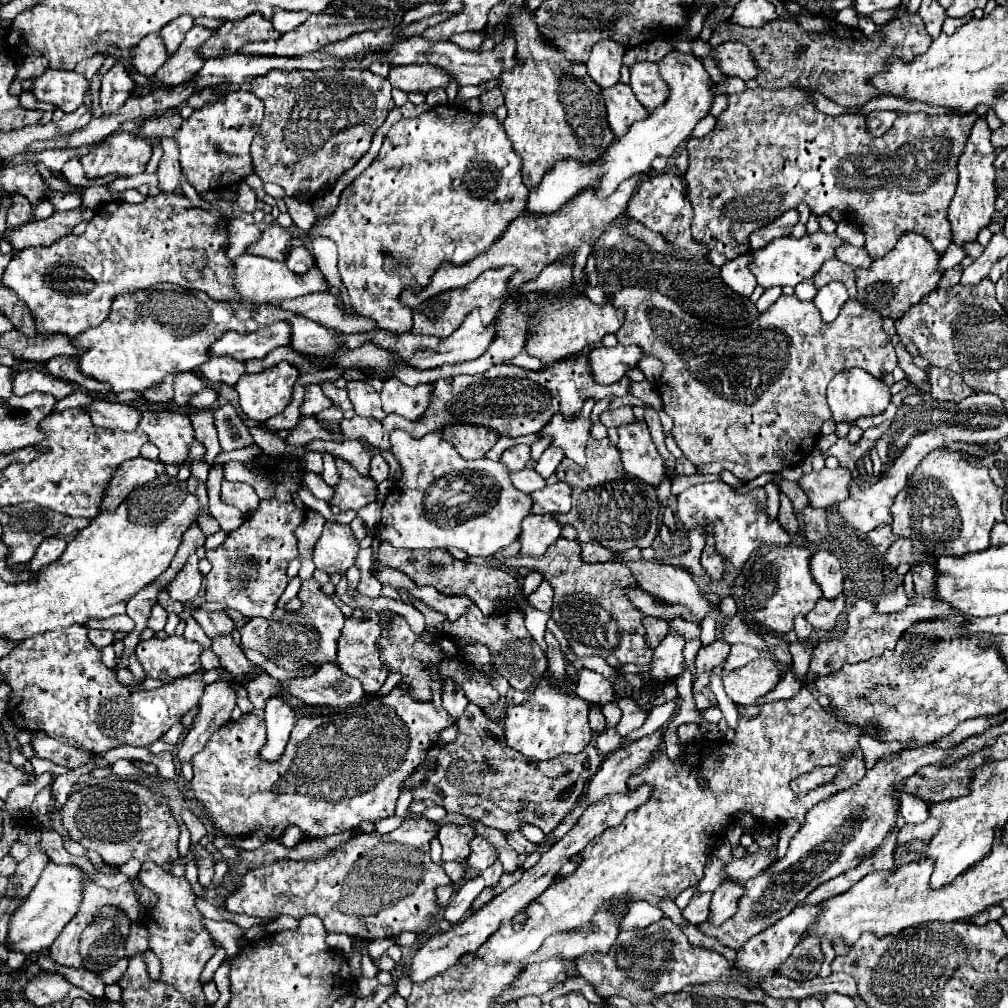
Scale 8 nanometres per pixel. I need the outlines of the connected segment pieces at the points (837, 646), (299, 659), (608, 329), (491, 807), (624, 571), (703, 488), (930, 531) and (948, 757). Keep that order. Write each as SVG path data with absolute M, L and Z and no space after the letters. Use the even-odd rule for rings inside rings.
M915 563L915 565L911 565L911 573L913 573L915 589L917 589L916 601L901 611L891 613L891 615L877 615L873 611L875 605L869 599L855 599L853 601L853 605L847 609L847 627L843 631L843 637L841 637L841 631L839 631L829 641L821 641L813 649L811 671L815 675L829 675L829 673L837 671L839 667L843 667L845 663L859 663L859 661L867 661L871 657L879 657L883 651L893 649L897 637L901 637L901 633L905 633L905 629L909 629L909 625L913 621L933 619L933 617L947 617L949 613L957 613L949 605L938 603L933 599L933 595L931 595L933 575L937 571L929 563Z
M313 577L303 581L297 597L301 599L301 607L297 611L287 611L285 607L277 607L271 617L267 619L255 617L255 619L249 619L243 627L239 627L241 645L245 649L257 649L281 669L299 673L293 679L309 677L319 669L321 663L337 659L337 641L341 637L341 629L345 623L345 615L335 605L333 597L323 593L321 583L315 581ZM311 667L313 667L313 673L307 673L307 669Z
M587 295L563 297L557 303L539 311L529 323L529 339L525 343L525 351L531 357L537 357L543 365L553 365L563 357L579 353L589 343L599 343L605 333L617 333L623 321L623 311L615 309L605 295L605 305L595 305Z
M467 705L455 725L459 729L457 739L445 747L429 747L425 759L403 781L401 789L409 789L415 801L431 799L449 813L479 819L483 825L503 833L517 831L523 821L549 833L561 821L561 815L569 813L577 803L577 797L581 797L585 785L603 763L593 745L587 745L577 755L559 755L549 761L527 759L507 747L503 727L491 721L477 705Z
M559 537L549 545L547 553L541 557L517 555L515 561L505 561L505 567L519 569L527 567L539 571L555 589L553 613L551 617L563 629L569 647L577 657L599 655L603 659L617 657L621 663L649 665L653 649L647 643L647 631L643 627L645 615L631 603L625 589L639 587L633 571L621 563L585 563L581 557L579 541L569 541Z
M723 481L693 485L679 495L677 507L677 517L687 531L691 531L695 525L701 525L703 529L707 529L709 523L713 525L715 551L735 569L741 569L747 559L757 551L757 547L791 545L791 533L779 523L777 517L769 519L767 515L767 493L763 487L739 493Z
M933 451L921 459L915 473L909 477L907 489L895 497L891 527L897 537L913 539L913 547L927 557L937 559L941 555L985 551L991 545L991 529L1005 521L1001 497L1003 491L993 483L987 469L967 465L959 451Z
M963 741L949 749L941 749L937 745L901 749L893 753L891 759L879 759L871 769L867 769L865 777L859 783L839 791L829 801L821 801L805 815L801 829L789 843L787 855L777 861L771 871L759 873L757 877L753 877L753 881L745 883L745 893L739 901L739 909L729 921L719 927L705 921L699 925L699 929L705 935L717 937L723 945L735 951L741 949L741 945L745 945L745 941L749 941L753 935L789 915L795 905L805 899L817 885L853 869L867 851L883 843L885 835L893 829L893 823L897 819L897 803L891 797L895 791L895 783L903 781L925 765L953 763L967 753L969 747L967 741Z

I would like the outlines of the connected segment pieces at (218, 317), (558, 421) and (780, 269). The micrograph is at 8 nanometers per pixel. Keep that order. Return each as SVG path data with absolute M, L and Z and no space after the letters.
M155 285L149 289L135 289L119 293L113 299L111 313L107 319L79 335L73 337L73 345L83 349L79 359L79 371L97 381L109 383L115 395L123 391L145 391L147 387L159 383L167 373L191 371L191 363L199 367L207 361L207 351L213 341L217 341L225 331L245 331L245 325L233 315L229 307L211 297L205 297L201 291L187 291L177 285Z
M585 401L581 413L569 421L565 421L561 415L553 417L549 425L545 425L545 429L539 433L539 437L553 437L551 447L559 447L565 453L565 457L569 457L577 465L585 465L585 445L591 429L589 413L593 405L595 401Z
M817 231L817 233L807 233L803 235L801 239L793 239L793 237L781 237L781 239L775 239L771 241L765 249L753 249L751 251L751 273L757 277L757 283L761 287L785 287L785 285L797 285L799 281L803 279L809 279L813 277L819 267L823 265L825 259L833 257L835 255L835 247L839 247L843 241L833 233L833 235L827 235L823 231Z

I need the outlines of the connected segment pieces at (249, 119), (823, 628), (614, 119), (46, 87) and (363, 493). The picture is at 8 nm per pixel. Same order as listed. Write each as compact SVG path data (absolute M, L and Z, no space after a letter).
M233 91L221 103L213 103L213 105L205 105L201 109L195 109L189 119L183 119L179 115L179 111L169 111L167 109L159 117L145 119L137 129L139 129L139 135L145 137L145 139L149 139L149 137L153 137L153 139L161 139L161 137L175 139L177 145L179 145L179 161L181 161L183 175L195 187L195 191L199 195L203 195L207 191L227 189L227 187L243 181L247 175L253 173L249 145L251 145L261 121L263 121L263 103L249 91Z
M841 593L835 599L821 599L817 601L815 609L805 615L805 619L813 625L817 633L831 633L835 627L841 625L841 617L845 611L845 595Z
M625 83L603 89L603 95L607 105L607 121L615 137L621 137L621 133L625 133L633 121L641 121L649 115L649 111L637 101L637 97L633 97L631 87Z
M47 69L41 77L35 79L33 95L39 101L47 101L51 105L61 107L65 113L77 109L83 101L83 93L89 83L81 73L63 71L63 69Z
M335 457L335 465L339 471L339 483L333 487L333 497L327 501L329 507L359 511L377 499L377 481L371 475L359 475L359 471L341 457Z

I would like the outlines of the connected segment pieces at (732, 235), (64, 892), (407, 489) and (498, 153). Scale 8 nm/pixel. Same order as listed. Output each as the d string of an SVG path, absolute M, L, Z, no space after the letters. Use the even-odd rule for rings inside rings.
M757 87L757 89L745 89L743 93L729 95L727 97L727 109L717 115L715 129L711 133L707 133L705 137L701 137L701 139L689 137L685 141L685 149L689 153L689 165L687 165L685 179L689 183L689 201L693 205L693 223L691 223L693 237L703 247L707 247L709 261L715 267L721 267L725 261L729 261L733 257L739 257L739 255L743 255L743 253L747 253L751 249L749 247L749 235L753 231L769 225L771 221L775 221L777 217L781 217L785 211L797 209L799 203L805 203L811 209L811 213L817 215L817 217L829 213L831 209L837 209L839 213L847 215L847 209L849 209L849 219L865 235L865 249L871 255L871 259L877 259L877 257L883 257L885 253L889 253L895 247L895 243L899 241L899 237L903 233L909 233L909 231L927 237L929 243L935 247L935 251L939 255L943 255L943 251L951 243L949 241L951 229L949 229L949 221L947 221L947 207L949 207L949 201L953 199L953 193L955 193L955 187L957 187L957 161L959 161L961 153L965 151L967 137L969 137L969 133L971 133L971 129L973 129L973 125L975 125L977 119L979 119L977 113L969 113L965 117L945 117L945 115L927 115L927 113L901 113L895 119L893 127L883 137L873 137L867 131L867 127L865 127L865 117L863 115L853 115L853 113L839 115L839 117L825 115L825 113L821 113L815 107L815 103L811 101L811 97L809 97L809 93L805 89L785 87L785 89L771 91L771 89Z
M49 863L45 867L45 871L41 873L37 885L29 893L29 897L11 915L5 949L9 953L31 955L31 953L51 947L51 943L57 939L57 935L63 931L63 927L77 913L77 907L81 903L81 879L83 877L85 877L85 873L75 865Z
M393 431L391 445L393 455L403 469L403 477L397 481L397 489L389 493L383 503L381 523L375 527L379 541L387 541L393 547L405 549L457 547L471 557L491 557L495 551L511 545L519 537L521 521L531 513L531 497L513 489L505 465L489 459L467 461L449 441L437 433L427 433L421 439L413 439L405 431Z
M437 105L433 109L429 109L427 113L415 117L415 119L403 119L399 123L395 123L389 133L385 135L385 141L383 141L383 147L377 155L377 159L369 165L369 169L365 169L351 185L345 187L345 191L341 193L339 197L339 205L335 207L335 211L331 215L325 215L325 217L317 217L317 221L311 225L311 229L307 231L307 237L309 239L315 239L315 237L329 237L337 243L339 247L339 275L345 283L345 287L349 289L349 297L351 297L351 305L355 309L355 313L367 317L367 319L373 319L381 329L387 329L387 331L411 331L411 309L405 309L397 297L401 293L401 289L405 285L411 285L413 279L417 281L419 287L423 287L429 277L433 275L433 271L443 263L443 261L451 261L451 263L467 263L471 261L471 257L477 257L479 253L483 253L485 249L489 249L489 245L505 231L505 225L509 225L509 221L513 221L525 207L525 201L527 201L527 195L529 195L529 189L525 189L525 183L523 183L523 177L521 177L521 157L517 157L517 151L513 149L509 137L505 135L505 129L503 125L493 117L493 113L469 113L465 107L459 107L459 105ZM381 251L385 253L391 253L393 259L399 263L399 267L393 271L393 273L385 273L383 271L383 257L381 257Z

